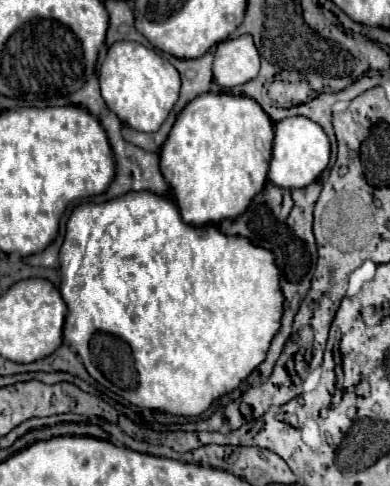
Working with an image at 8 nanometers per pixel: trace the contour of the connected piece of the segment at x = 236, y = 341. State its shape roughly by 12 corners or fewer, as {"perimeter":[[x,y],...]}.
{"perimeter":[[130,191],[66,221],[64,339],[200,415],[266,359],[274,251]]}

